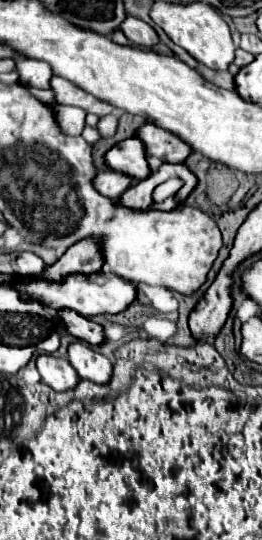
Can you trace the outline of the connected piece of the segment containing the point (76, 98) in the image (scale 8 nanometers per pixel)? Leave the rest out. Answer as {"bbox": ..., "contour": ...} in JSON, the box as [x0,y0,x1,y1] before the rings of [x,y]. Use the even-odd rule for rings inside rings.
{"bbox":[51,76,119,118],"contour":[[[55,76],[55,78],[51,80],[51,88],[53,88],[53,92],[55,92],[57,104],[77,106],[77,108],[83,108],[85,112],[97,114],[99,118],[101,118],[101,116],[107,116],[107,114],[111,114],[111,112],[119,112],[117,108],[109,106],[107,102],[101,102],[99,98],[93,98],[93,94],[83,92],[79,86],[75,86],[73,82],[69,82],[67,78]]]}

